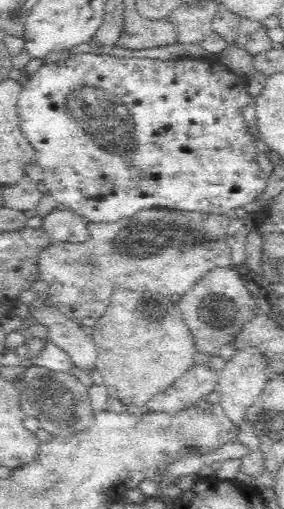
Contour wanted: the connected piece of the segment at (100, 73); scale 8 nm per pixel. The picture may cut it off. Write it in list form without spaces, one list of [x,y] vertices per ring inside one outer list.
[[[78,53],[72,54],[68,57],[64,57],[63,60],[59,60],[58,62],[51,62],[42,64],[39,69],[28,77],[25,85],[22,87],[19,93],[17,107],[18,114],[20,116],[21,128],[23,134],[27,138],[30,144],[33,145],[36,154],[35,163],[42,167],[43,171],[43,182],[45,183],[47,189],[50,191],[52,197],[58,201],[60,207],[66,207],[69,210],[74,211],[74,213],[78,214],[81,218],[84,218],[86,222],[94,222],[94,223],[110,223],[114,221],[118,221],[119,219],[124,219],[128,217],[132,217],[136,211],[140,211],[143,209],[150,209],[150,207],[154,207],[154,205],[158,205],[158,208],[162,207],[172,207],[172,210],[180,210],[180,211],[189,211],[190,213],[201,212],[202,214],[216,214],[216,215],[231,215],[231,212],[238,207],[242,208],[250,208],[253,204],[256,204],[256,197],[264,191],[264,187],[266,187],[266,183],[268,183],[268,174],[264,173],[262,169],[260,169],[259,161],[257,160],[258,154],[261,152],[258,150],[258,145],[256,145],[256,137],[248,131],[248,127],[246,126],[246,119],[244,115],[242,115],[242,111],[248,107],[248,105],[252,105],[253,99],[248,94],[247,85],[243,85],[238,83],[238,77],[231,70],[225,69],[220,66],[219,63],[211,63],[206,61],[203,58],[178,58],[176,60],[172,59],[151,59],[151,58],[136,58],[136,57],[123,57],[118,53],[114,54],[94,54],[94,53]]]

